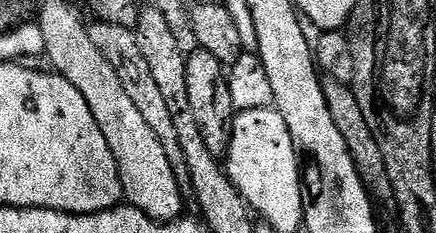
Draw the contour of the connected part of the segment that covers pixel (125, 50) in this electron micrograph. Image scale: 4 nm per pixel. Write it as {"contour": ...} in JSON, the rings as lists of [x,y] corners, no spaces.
{"contour":[[[100,21],[92,23],[88,29],[93,44],[109,60],[109,64],[117,72],[117,77],[124,91],[140,111],[144,121],[149,124],[155,136],[159,138],[175,174],[178,186],[182,190],[190,189],[191,181],[189,180],[188,165],[185,163],[185,154],[181,149],[181,144],[178,143],[177,131],[174,129],[173,119],[170,118],[169,107],[166,106],[166,101],[163,99],[161,91],[158,90],[157,83],[154,82],[154,77],[150,73],[150,67],[146,63],[145,56],[142,55],[139,38],[134,30],[129,30],[123,25]]]}

